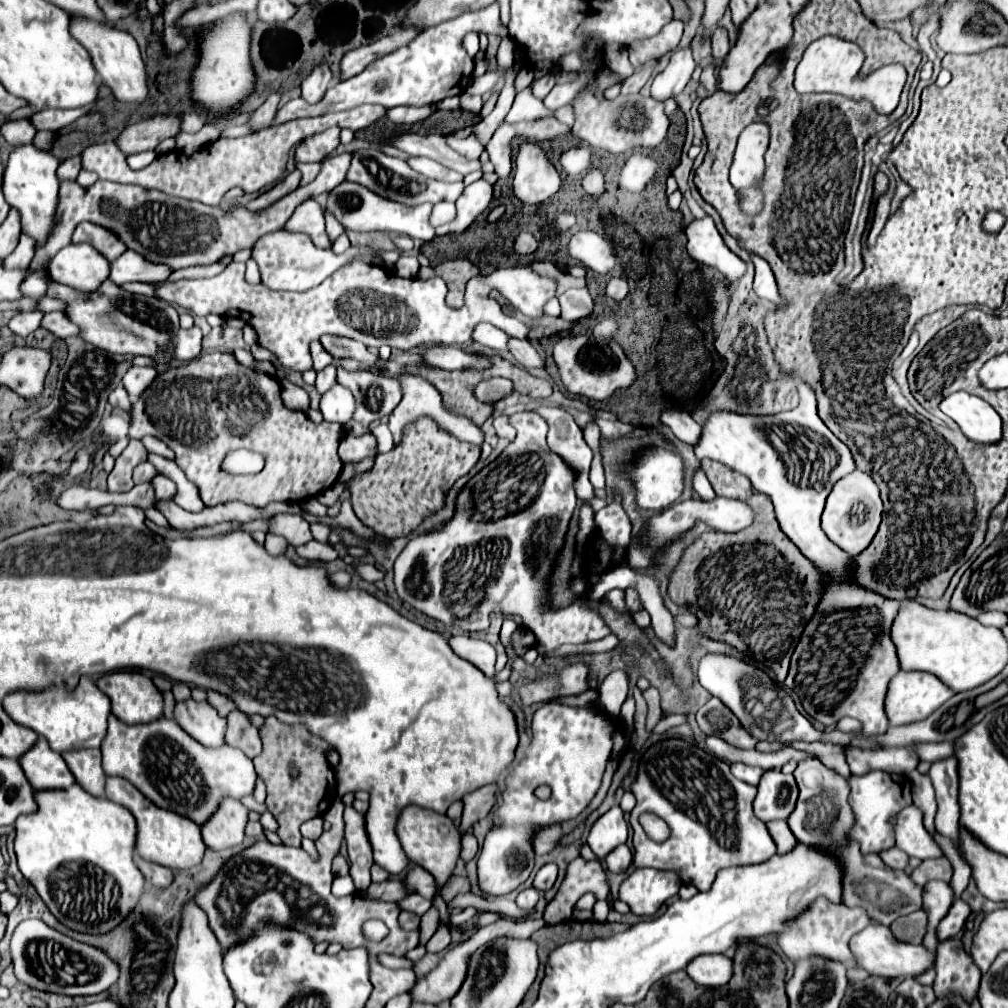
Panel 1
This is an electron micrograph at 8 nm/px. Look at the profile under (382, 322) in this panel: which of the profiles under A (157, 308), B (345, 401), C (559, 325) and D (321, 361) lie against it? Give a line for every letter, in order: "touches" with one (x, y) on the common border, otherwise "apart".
A: touches (166, 301)
B: apart
C: touches (530, 329)
D: touches (310, 351)

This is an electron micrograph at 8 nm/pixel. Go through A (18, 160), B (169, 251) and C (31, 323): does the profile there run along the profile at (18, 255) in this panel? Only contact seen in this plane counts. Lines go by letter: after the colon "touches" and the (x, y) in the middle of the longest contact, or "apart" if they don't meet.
A: touches (32, 236)
B: touches (33, 256)
C: apart

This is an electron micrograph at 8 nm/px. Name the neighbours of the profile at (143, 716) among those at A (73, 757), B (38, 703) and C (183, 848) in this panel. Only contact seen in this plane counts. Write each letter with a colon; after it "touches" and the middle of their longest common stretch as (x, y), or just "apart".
A: apart
B: touches (104, 694)
C: apart

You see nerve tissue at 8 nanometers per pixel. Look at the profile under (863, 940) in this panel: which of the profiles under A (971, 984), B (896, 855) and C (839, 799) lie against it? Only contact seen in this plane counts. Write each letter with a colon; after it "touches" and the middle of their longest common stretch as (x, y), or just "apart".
A: touches (935, 959)
B: apart
C: touches (883, 924)

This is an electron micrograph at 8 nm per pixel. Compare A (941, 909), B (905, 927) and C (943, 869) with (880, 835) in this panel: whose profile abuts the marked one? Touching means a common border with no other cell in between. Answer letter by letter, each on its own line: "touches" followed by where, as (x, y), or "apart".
A: apart
B: apart
C: apart

